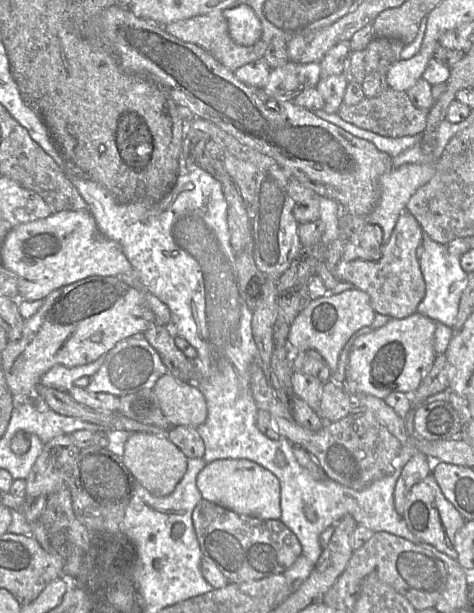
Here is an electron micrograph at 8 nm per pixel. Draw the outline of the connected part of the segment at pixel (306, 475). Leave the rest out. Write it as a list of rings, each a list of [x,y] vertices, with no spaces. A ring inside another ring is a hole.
[[[187,164],[187,165],[184,165],[184,170],[182,174],[179,175],[176,185],[174,186],[172,191],[167,196],[165,196],[160,202],[154,205],[144,205],[142,203],[129,203],[129,204],[119,203],[115,200],[115,198],[111,195],[111,193],[106,188],[104,188],[103,186],[101,186],[100,184],[96,182],[77,178],[77,177],[70,177],[70,179],[73,185],[76,187],[76,189],[80,193],[80,195],[82,196],[82,198],[87,203],[88,210],[93,215],[100,232],[103,235],[105,235],[107,238],[114,240],[121,245],[125,256],[127,257],[127,259],[129,260],[132,266],[132,274],[123,274],[123,275],[135,276],[136,281],[137,281],[137,286],[139,287],[139,289],[153,294],[154,296],[156,296],[158,299],[160,299],[162,302],[164,302],[169,307],[171,311],[171,315],[172,315],[172,320],[171,320],[171,323],[166,326],[171,326],[171,329],[173,330],[175,335],[178,335],[184,338],[197,351],[197,358],[193,360],[193,363],[194,363],[194,376],[193,377],[196,377],[198,380],[196,381],[193,380],[193,383],[190,383],[190,384],[194,385],[202,392],[202,394],[205,397],[206,404],[207,404],[208,413],[207,413],[206,421],[196,428],[198,434],[201,436],[204,442],[204,445],[205,445],[205,452],[204,452],[204,456],[202,457],[203,460],[208,464],[218,459],[248,459],[253,462],[256,462],[257,464],[261,465],[265,469],[272,472],[277,477],[277,479],[279,480],[279,484],[280,484],[281,516],[279,519],[297,536],[301,544],[301,547],[302,547],[302,555],[304,555],[313,565],[315,565],[316,562],[318,561],[322,553],[322,549],[329,543],[330,538],[334,532],[334,525],[345,515],[351,515],[357,522],[357,525],[363,525],[369,528],[370,530],[372,530],[373,532],[386,531],[391,534],[395,534],[397,536],[403,537],[413,542],[414,544],[418,542],[425,543],[429,545],[430,551],[431,551],[431,547],[437,549],[433,545],[423,541],[422,539],[414,535],[409,530],[405,520],[396,511],[395,506],[394,506],[395,485],[396,485],[398,478],[401,475],[402,469],[404,468],[406,463],[415,454],[419,453],[419,450],[412,443],[403,443],[399,454],[393,461],[393,472],[391,474],[374,481],[372,484],[370,484],[368,487],[366,487],[363,490],[354,490],[330,478],[325,478],[322,480],[314,479],[312,475],[297,462],[293,454],[293,451],[292,451],[293,444],[289,440],[287,440],[286,438],[282,436],[277,440],[272,440],[268,438],[267,436],[265,436],[258,429],[256,425],[256,420],[257,420],[257,412],[259,409],[257,408],[257,405],[253,398],[251,387],[250,387],[251,365],[254,364],[259,358],[259,352],[258,352],[256,343],[253,339],[252,329],[251,329],[253,311],[250,310],[249,307],[246,305],[245,300],[242,296],[242,291],[239,286],[236,258],[235,258],[233,249],[231,247],[231,242],[230,242],[231,235],[230,235],[230,231],[229,231],[229,227],[227,223],[227,203],[224,198],[221,182],[217,180],[216,178],[214,178],[207,171],[200,168],[199,166],[194,165],[194,164]],[[307,504],[311,505],[316,512],[316,520],[313,522],[307,520],[303,513],[303,508]]]

